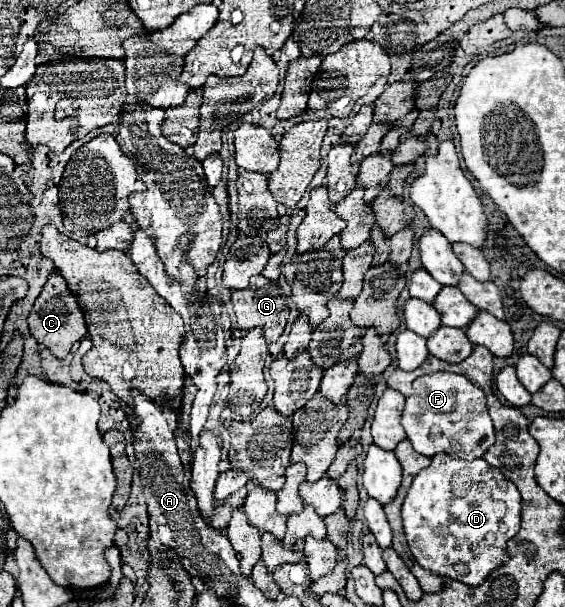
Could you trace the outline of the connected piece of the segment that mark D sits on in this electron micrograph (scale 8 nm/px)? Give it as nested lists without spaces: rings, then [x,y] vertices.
[[[439,453],[431,457],[431,465],[421,469],[405,495],[403,507],[403,527],[409,549],[417,563],[437,575],[451,577],[463,581],[467,585],[481,585],[485,577],[499,565],[503,565],[507,557],[505,543],[519,531],[521,521],[521,495],[517,487],[503,477],[503,473],[483,459],[461,459],[455,455]]]

